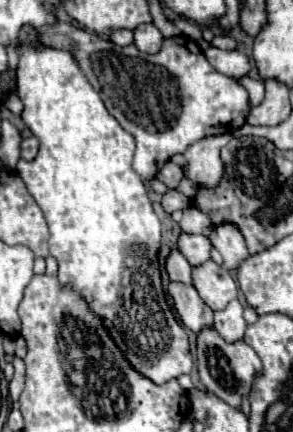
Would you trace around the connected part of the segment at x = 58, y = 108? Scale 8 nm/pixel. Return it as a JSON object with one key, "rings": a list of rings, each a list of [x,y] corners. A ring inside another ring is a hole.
{"rings":[[[22,26],[20,28],[20,48],[18,48],[18,66],[16,66],[16,92],[24,104],[22,110],[22,118],[26,122],[26,126],[30,128],[30,132],[40,140],[40,152],[34,160],[26,162],[22,158],[18,161],[16,172],[18,176],[24,180],[28,192],[32,194],[32,198],[36,200],[36,204],[40,206],[40,210],[44,212],[44,218],[48,222],[48,230],[50,230],[50,238],[48,238],[48,246],[50,246],[50,254],[58,260],[58,278],[64,284],[72,284],[82,296],[86,296],[90,300],[90,308],[94,308],[94,312],[98,312],[98,316],[102,316],[102,320],[106,320],[106,326],[110,328],[118,348],[122,352],[126,352],[126,358],[130,360],[130,364],[134,364],[134,368],[138,368],[138,372],[142,372],[146,378],[154,380],[156,384],[164,384],[170,378],[178,378],[180,374],[190,374],[190,370],[194,368],[194,360],[190,356],[190,346],[188,346],[188,336],[184,332],[184,328],[180,326],[180,322],[176,320],[174,312],[170,312],[170,304],[166,302],[166,294],[162,290],[162,280],[160,280],[160,268],[156,264],[156,252],[160,248],[160,220],[152,210],[152,202],[148,198],[148,192],[142,184],[142,178],[134,172],[132,168],[132,154],[134,154],[134,138],[118,124],[118,120],[106,110],[100,94],[92,88],[92,84],[86,80],[84,72],[80,70],[74,54],[70,50],[60,50],[60,48],[52,48],[46,46],[42,42],[42,32],[32,28],[32,26]],[[120,312],[124,312],[124,326],[120,326]]]}

